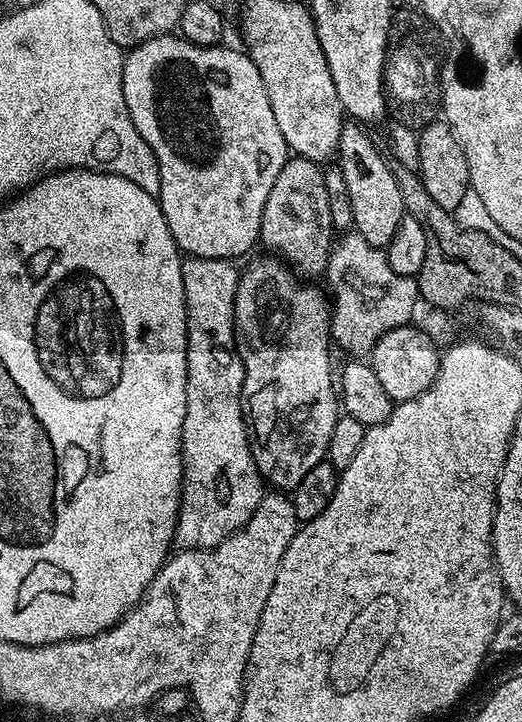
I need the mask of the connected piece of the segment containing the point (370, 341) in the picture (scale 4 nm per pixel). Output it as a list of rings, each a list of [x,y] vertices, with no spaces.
[[[348,232],[345,233],[343,236],[345,236],[341,241],[340,239],[333,245],[332,252],[328,256],[328,268],[326,270],[325,277],[328,279],[328,282],[334,292],[332,293],[332,315],[330,318],[329,323],[329,333],[331,336],[331,339],[333,340],[333,343],[336,345],[336,343],[344,350],[348,352],[347,355],[350,355],[354,358],[360,358],[366,355],[369,355],[372,351],[372,348],[374,345],[377,344],[378,338],[384,334],[388,333],[392,329],[400,328],[402,325],[409,323],[413,318],[411,317],[414,308],[416,304],[419,303],[419,288],[417,286],[417,282],[415,277],[413,276],[404,276],[400,274],[395,274],[394,270],[392,270],[389,260],[387,257],[387,253],[381,249],[376,248],[374,246],[370,246],[368,242],[364,238],[362,238],[360,235],[356,234],[355,232]]]

